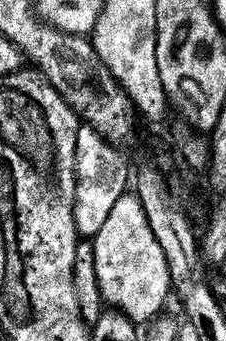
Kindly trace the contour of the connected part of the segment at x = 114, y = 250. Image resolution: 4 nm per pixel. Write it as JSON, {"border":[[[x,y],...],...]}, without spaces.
{"border":[[[134,193],[121,195],[111,208],[107,221],[103,221],[103,229],[99,229],[99,233],[92,236],[92,240],[95,249],[95,277],[99,277],[101,297],[106,304],[126,315],[137,325],[145,325],[158,318],[162,314],[161,306],[164,305],[165,298],[169,293],[171,295],[168,260],[151,231],[139,196]]]}

